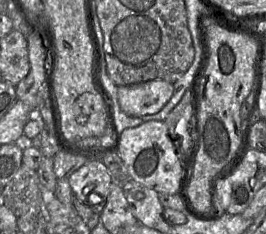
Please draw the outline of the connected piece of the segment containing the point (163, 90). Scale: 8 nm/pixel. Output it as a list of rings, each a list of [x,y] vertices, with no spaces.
[[[164,80],[118,87],[118,102],[124,113],[141,117],[159,112],[170,100],[174,86]]]

